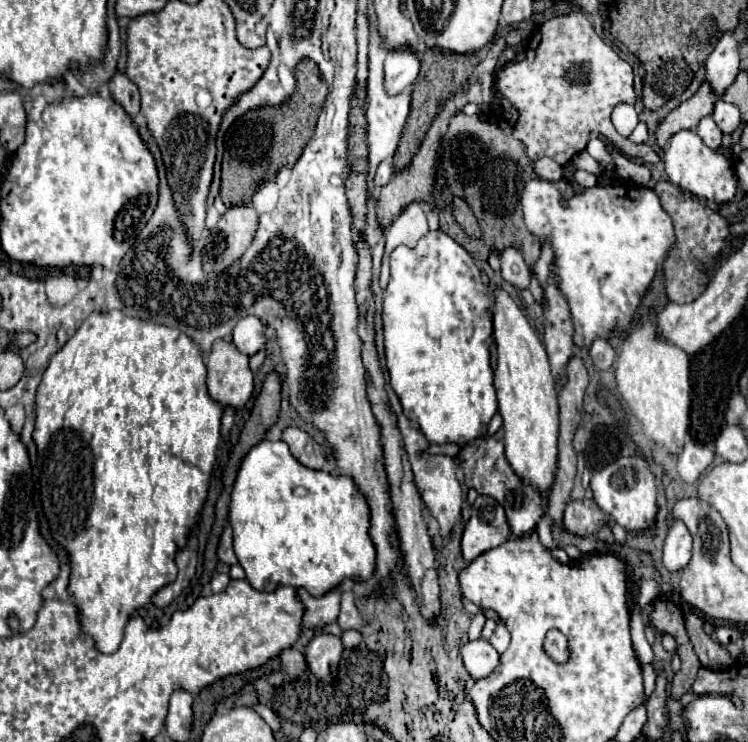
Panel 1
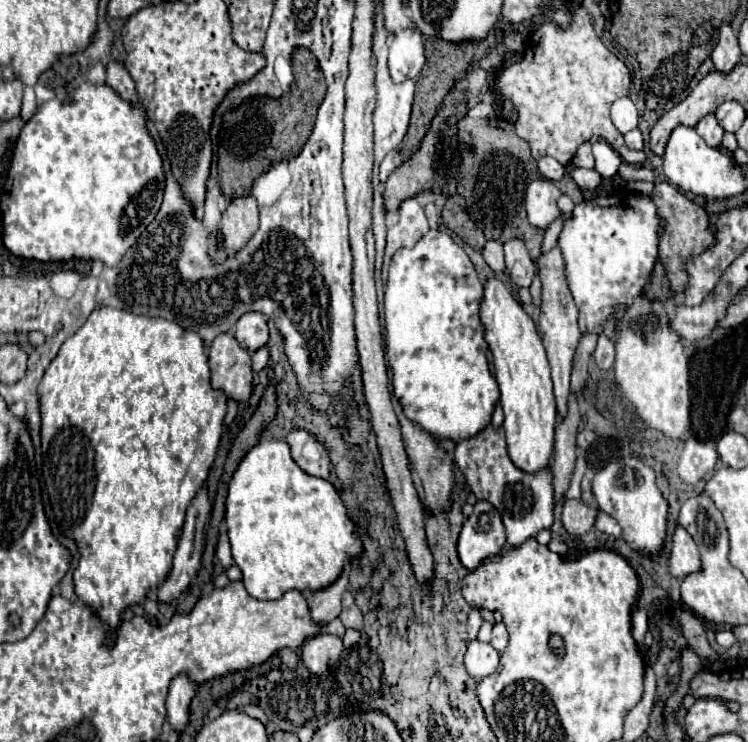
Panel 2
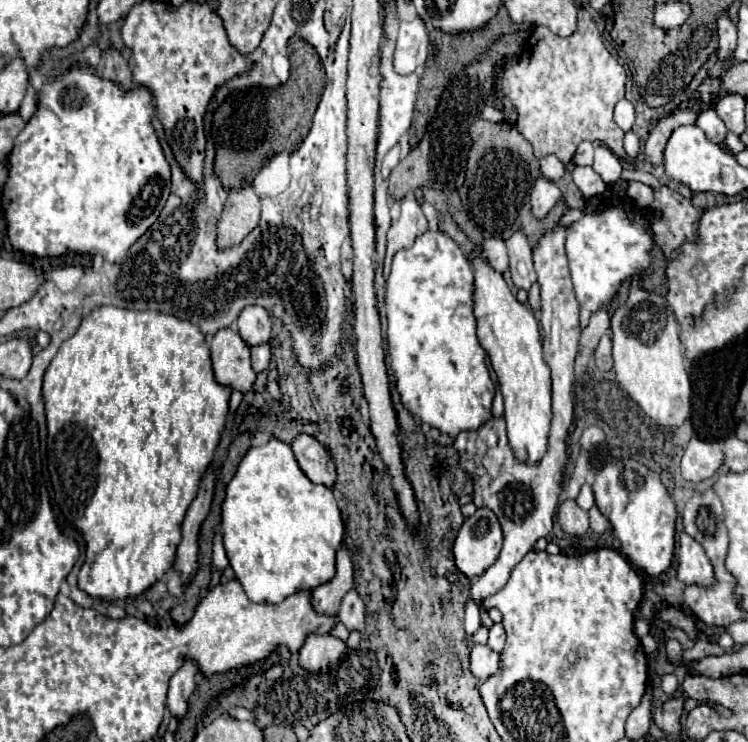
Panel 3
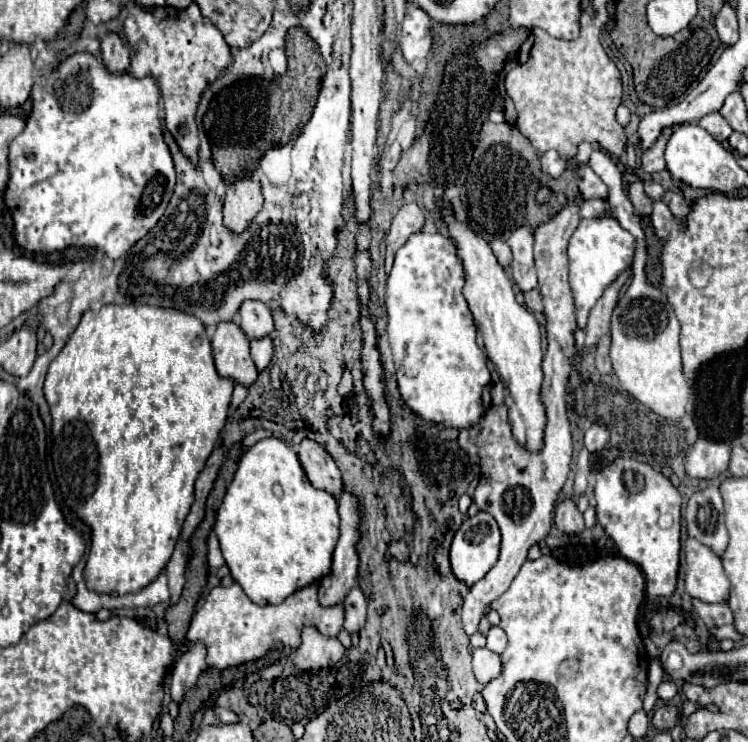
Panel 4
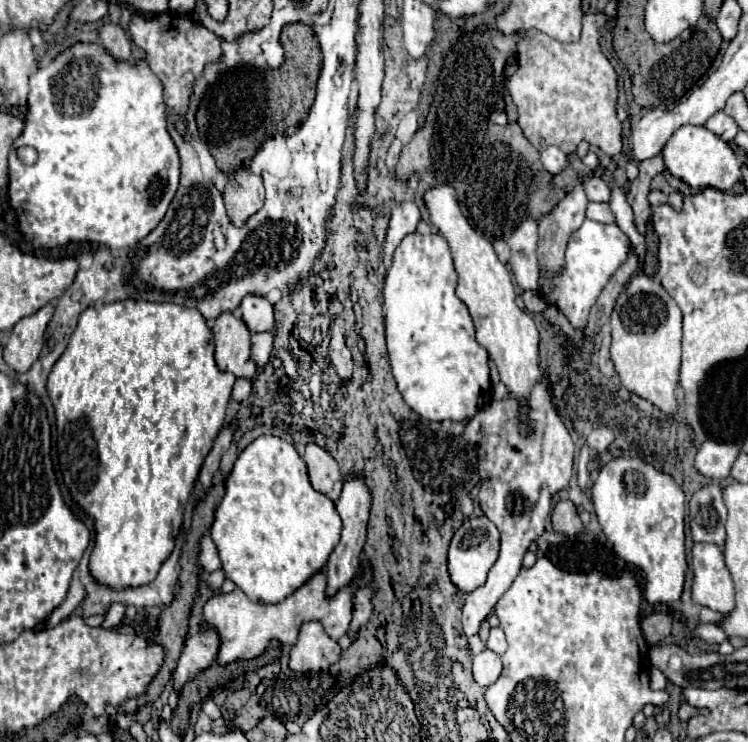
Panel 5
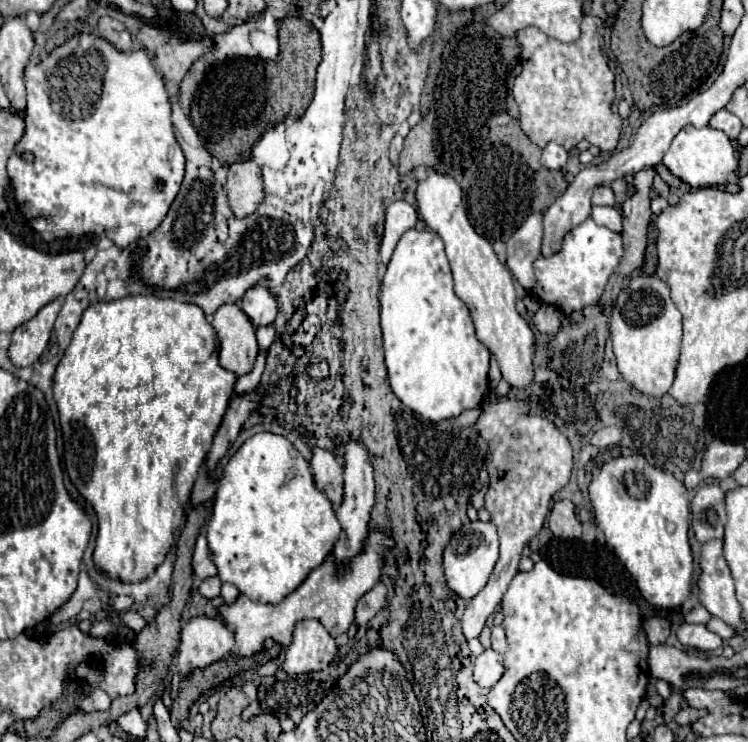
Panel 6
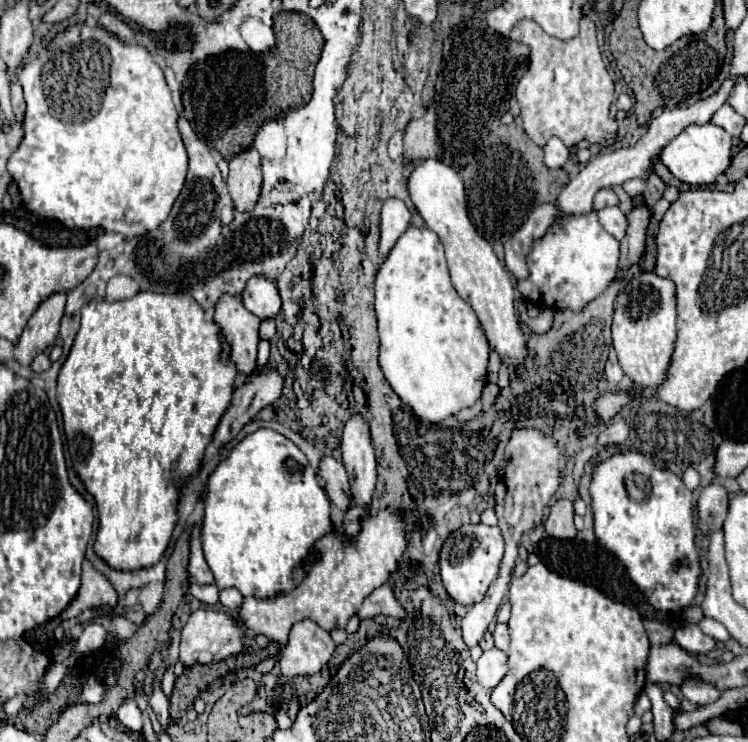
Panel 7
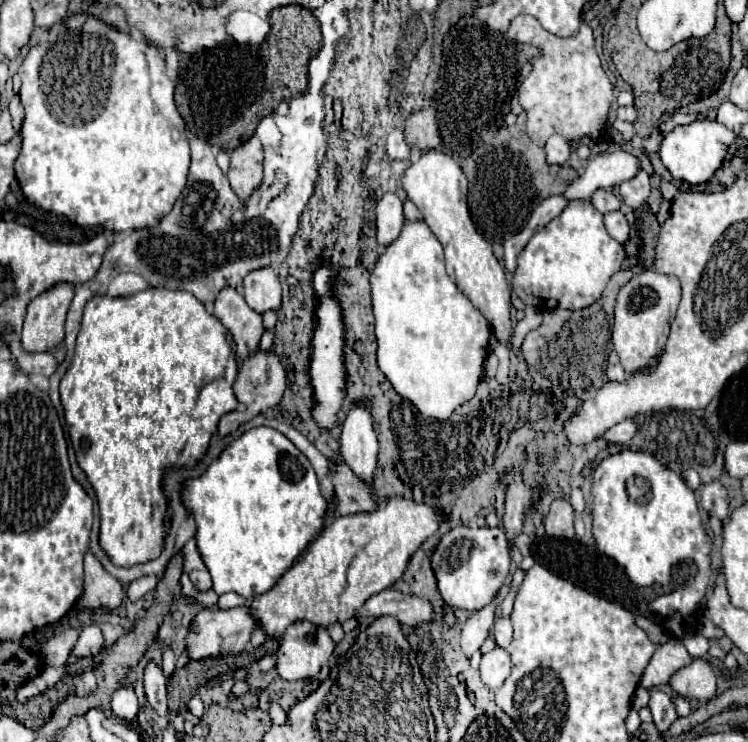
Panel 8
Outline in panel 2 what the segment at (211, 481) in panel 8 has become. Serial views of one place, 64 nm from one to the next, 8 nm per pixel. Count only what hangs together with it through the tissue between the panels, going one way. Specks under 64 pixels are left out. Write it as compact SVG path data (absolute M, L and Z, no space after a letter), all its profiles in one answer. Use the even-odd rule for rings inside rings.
M270 440L270 442L260 442L256 444L240 462L240 466L236 468L230 484L228 484L228 516L224 516L224 520L228 518L228 540L230 540L230 548L232 548L232 558L236 562L236 566L240 568L242 572L242 582L248 590L248 594L256 600L278 600L280 596L284 596L284 592L290 592L290 590L320 590L320 588L326 588L328 584L332 584L338 574L350 564L350 556L352 554L360 554L362 552L362 542L358 538L358 530L356 526L352 524L352 520L346 516L346 508L340 500L340 494L338 490L328 482L328 480L322 480L322 478L310 478L306 472L302 472L298 468L298 464L292 460L290 456L290 448L286 442L278 442L278 440Z

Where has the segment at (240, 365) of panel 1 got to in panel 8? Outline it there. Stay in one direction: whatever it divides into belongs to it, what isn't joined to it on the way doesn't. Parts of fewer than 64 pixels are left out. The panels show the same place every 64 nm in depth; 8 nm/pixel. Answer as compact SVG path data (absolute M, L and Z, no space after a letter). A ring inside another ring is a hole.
M222 288L214 302L214 316L228 328L236 342L236 356L242 360L258 348L264 334L262 316L248 308L244 296L236 288Z

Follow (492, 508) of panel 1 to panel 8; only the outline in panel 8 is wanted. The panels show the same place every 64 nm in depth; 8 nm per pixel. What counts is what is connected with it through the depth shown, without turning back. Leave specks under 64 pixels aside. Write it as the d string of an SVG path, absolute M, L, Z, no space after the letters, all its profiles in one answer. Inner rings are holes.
M456 526L448 530L432 552L432 570L442 600L452 608L476 612L488 606L502 588L508 570L508 542L500 528L468 528Z

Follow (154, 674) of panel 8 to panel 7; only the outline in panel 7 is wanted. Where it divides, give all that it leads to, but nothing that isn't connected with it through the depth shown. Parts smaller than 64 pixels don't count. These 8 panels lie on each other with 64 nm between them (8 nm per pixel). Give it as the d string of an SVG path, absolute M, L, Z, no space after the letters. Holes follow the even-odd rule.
M152 682L152 694L150 694L150 706L156 712L158 720L162 726L166 726L170 722L170 714L168 714L168 698L162 692L162 684L160 682Z

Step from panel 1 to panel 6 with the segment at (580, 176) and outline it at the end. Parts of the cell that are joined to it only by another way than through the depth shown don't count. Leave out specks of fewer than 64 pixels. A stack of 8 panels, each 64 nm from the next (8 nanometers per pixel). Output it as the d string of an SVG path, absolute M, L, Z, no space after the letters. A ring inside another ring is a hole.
M598 186L598 188L594 188L592 204L594 206L614 206L616 204L616 198L614 198L612 188L610 186Z

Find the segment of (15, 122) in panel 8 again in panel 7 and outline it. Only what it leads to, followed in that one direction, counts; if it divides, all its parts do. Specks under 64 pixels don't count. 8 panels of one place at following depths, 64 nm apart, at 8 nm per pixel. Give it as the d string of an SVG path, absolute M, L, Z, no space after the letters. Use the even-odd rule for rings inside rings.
M14 82L10 86L12 90L12 108L14 108L14 116L16 116L16 122L22 122L24 120L24 110L26 110L26 104L24 104L24 98L22 98L22 88L18 82Z

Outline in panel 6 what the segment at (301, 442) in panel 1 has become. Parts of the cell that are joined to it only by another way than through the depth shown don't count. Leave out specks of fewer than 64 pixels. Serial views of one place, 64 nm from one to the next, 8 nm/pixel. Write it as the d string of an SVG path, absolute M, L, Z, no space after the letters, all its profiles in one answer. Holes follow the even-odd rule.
M312 448L312 472L314 472L314 480L316 486L326 492L326 496L330 498L332 504L340 504L340 500L344 500L344 468L338 464L338 460L334 458L332 452L320 450L320 448Z

